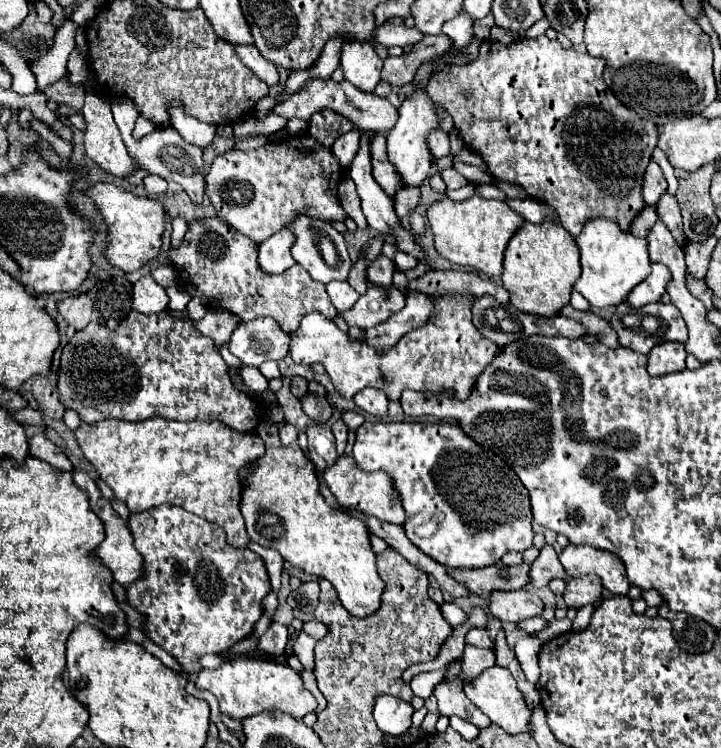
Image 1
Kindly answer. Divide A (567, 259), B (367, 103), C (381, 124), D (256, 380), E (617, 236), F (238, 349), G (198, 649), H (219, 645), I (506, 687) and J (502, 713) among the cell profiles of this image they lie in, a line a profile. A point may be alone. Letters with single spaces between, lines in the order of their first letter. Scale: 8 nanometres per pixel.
A
B C
D
E
F
G H
I J

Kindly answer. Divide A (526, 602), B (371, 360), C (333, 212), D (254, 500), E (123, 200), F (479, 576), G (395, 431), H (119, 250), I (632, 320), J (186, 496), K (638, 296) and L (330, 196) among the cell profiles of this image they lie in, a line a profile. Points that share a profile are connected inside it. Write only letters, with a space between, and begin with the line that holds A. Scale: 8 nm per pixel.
A
B
C L
D
E H
F
G
I
J
K

